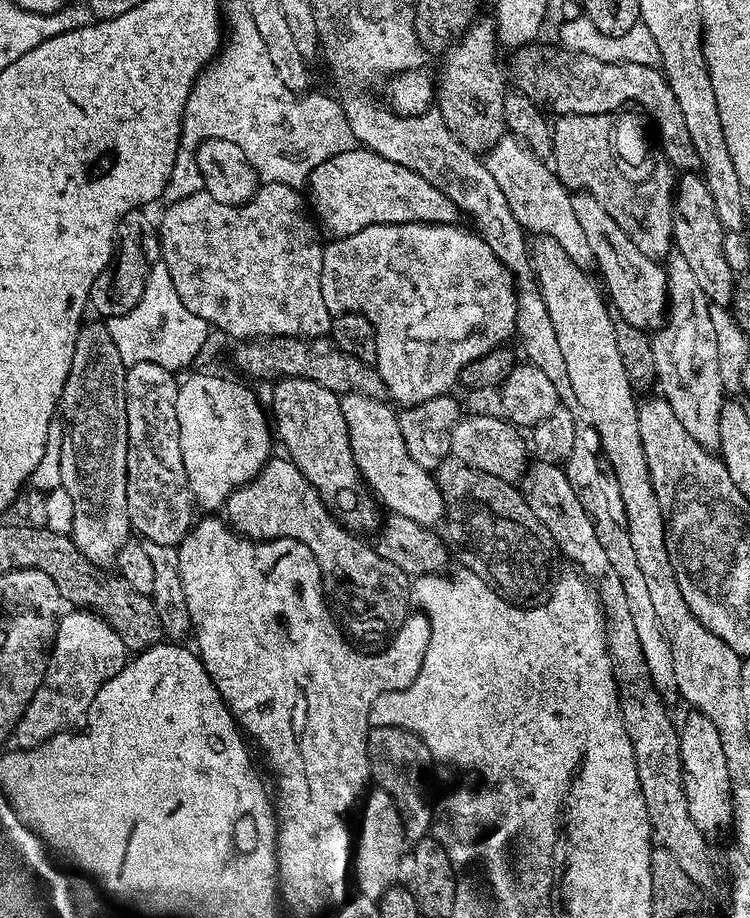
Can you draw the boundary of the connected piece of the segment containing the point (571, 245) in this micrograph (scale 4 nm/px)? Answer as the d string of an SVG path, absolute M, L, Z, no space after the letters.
M505 134L486 154L486 163L525 233L554 238L554 242L558 242L580 268L587 269L593 263L590 241L574 215L572 192L564 187L555 171L524 140L517 135Z

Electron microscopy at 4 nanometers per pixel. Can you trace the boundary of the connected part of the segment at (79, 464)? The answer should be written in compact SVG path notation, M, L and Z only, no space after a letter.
M81 323L80 333L74 342L74 358L66 378L66 386L60 395L59 419L64 425L61 444L61 482L60 487L70 494L74 502L74 526L70 533L72 541L90 558L93 564L108 566L113 563L130 538L128 522L128 503L126 502L126 474L128 473L128 423L126 422L126 394L124 378L126 366L114 338L110 338L107 323Z

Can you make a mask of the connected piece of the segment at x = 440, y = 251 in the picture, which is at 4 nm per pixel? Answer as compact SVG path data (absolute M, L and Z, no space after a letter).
M379 224L366 226L358 230L358 234L341 236L324 244L322 258L322 298L326 298L326 306L333 314L341 312L360 312L372 323L376 331L376 363L374 367L386 386L389 397L397 405L407 406L426 402L427 399L438 398L444 393L451 393L457 387L462 366L466 362L474 362L474 358L482 358L488 349L504 346L513 339L516 331L516 298L514 277L508 267L496 257L494 250L486 246L486 242L475 231L460 228L456 224Z

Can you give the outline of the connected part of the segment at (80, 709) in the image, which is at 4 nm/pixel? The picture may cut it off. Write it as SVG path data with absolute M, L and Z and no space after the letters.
M68 610L59 617L56 639L52 641L46 674L34 690L34 698L20 715L14 729L16 748L33 748L59 732L71 729L75 720L83 721L88 707L94 702L94 694L126 663L126 649L122 638L101 616L87 610Z

